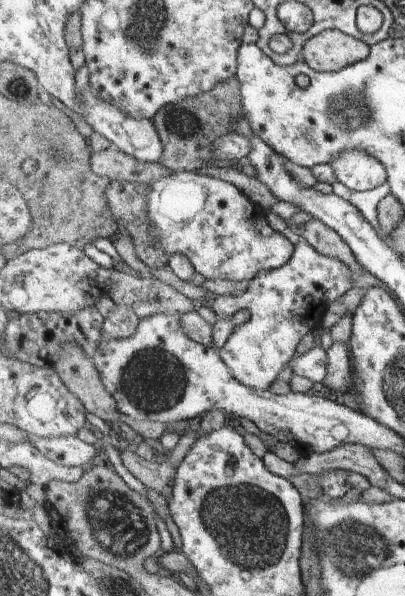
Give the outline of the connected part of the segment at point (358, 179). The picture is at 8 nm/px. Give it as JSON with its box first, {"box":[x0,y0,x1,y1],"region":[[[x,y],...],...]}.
{"box":[331,149,388,191],"region":[[[348,149],[331,162],[338,182],[356,191],[370,191],[388,180],[386,166],[359,149]]]}

